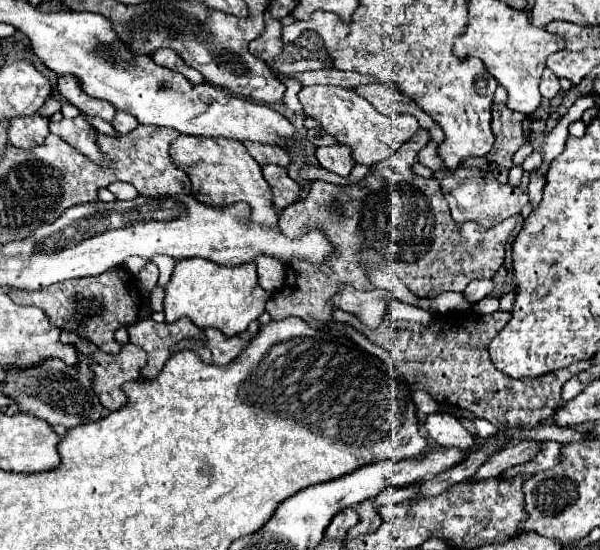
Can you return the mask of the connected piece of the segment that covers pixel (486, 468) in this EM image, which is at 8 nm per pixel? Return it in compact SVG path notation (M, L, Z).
M519 441L509 445L507 449L495 453L489 457L489 461L485 461L473 479L487 479L487 477L499 477L505 469L513 467L513 465L521 465L527 463L529 459L533 459L533 455L541 449L541 445L537 441Z

